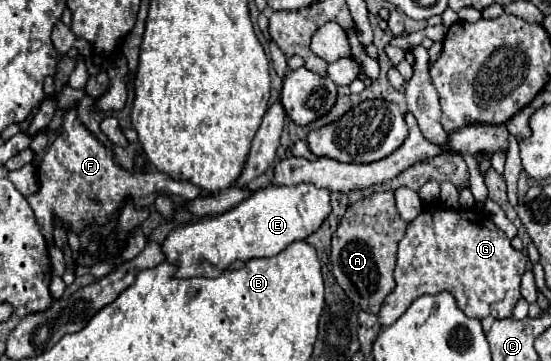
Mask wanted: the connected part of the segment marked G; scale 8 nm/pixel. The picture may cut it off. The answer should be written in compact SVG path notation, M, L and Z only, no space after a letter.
M426 209L408 225L404 239L398 243L396 289L384 299L378 323L380 327L392 325L414 299L420 295L436 295L444 289L456 297L458 307L468 317L512 317L512 309L520 299L520 277L524 269L524 253L512 249L510 239L484 211Z

